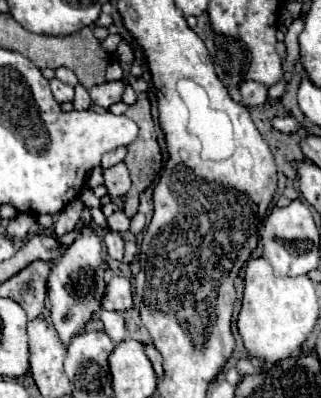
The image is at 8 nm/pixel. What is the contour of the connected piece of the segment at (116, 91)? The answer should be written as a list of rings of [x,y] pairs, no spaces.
[[[123,78],[123,80],[113,80],[113,82],[105,82],[105,84],[93,86],[93,88],[89,90],[89,94],[91,94],[93,104],[97,104],[97,106],[101,106],[101,108],[109,108],[111,104],[121,102],[121,96],[123,96],[123,92],[125,92],[127,86],[131,86],[127,78]]]

